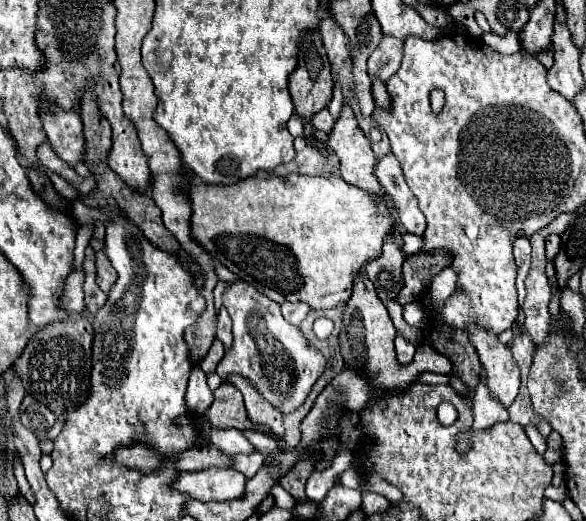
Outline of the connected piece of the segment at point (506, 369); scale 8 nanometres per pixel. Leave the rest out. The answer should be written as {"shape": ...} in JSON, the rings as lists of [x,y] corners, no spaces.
{"shape":[[[471,332],[471,342],[477,348],[485,372],[485,384],[493,398],[505,408],[511,406],[521,384],[519,368],[511,356],[511,350],[501,344],[497,336],[489,336],[489,332]]]}

